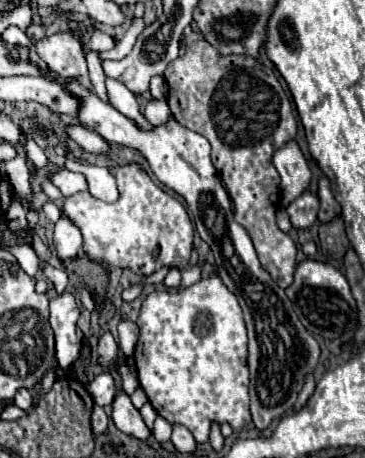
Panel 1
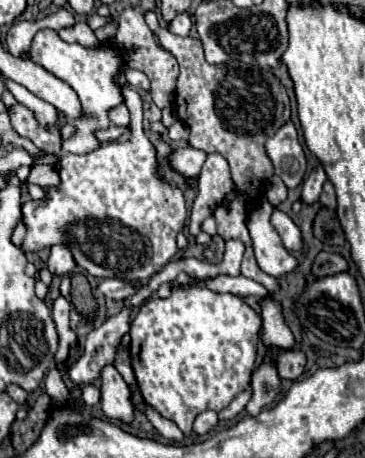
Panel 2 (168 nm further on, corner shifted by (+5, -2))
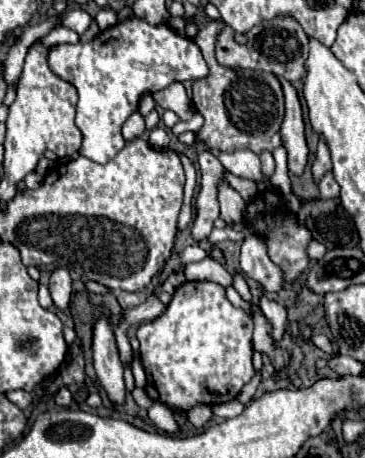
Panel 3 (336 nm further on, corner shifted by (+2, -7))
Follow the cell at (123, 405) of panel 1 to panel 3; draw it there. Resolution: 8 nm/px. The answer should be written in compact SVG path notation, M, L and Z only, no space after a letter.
M99 318L93 330L93 364L107 398L115 404L125 404L125 382L123 364L119 360L119 350L115 346L113 328L107 318Z

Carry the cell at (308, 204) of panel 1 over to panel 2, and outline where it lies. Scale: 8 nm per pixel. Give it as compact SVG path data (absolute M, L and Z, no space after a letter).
M318 165L302 183L302 199L306 203L316 203L318 197L320 197L320 191L322 191L322 185L326 181L326 173L324 173L324 167Z

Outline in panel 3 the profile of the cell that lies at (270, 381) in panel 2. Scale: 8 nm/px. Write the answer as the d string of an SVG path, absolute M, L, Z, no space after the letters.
M231 400L231 402L225 402L225 404L219 404L213 408L215 416L221 416L221 418L235 418L243 412L243 404L239 400Z

